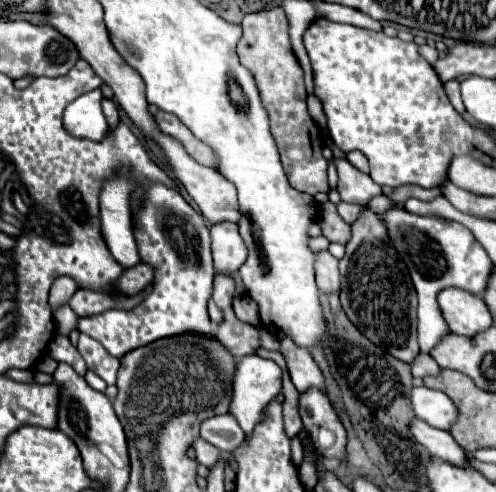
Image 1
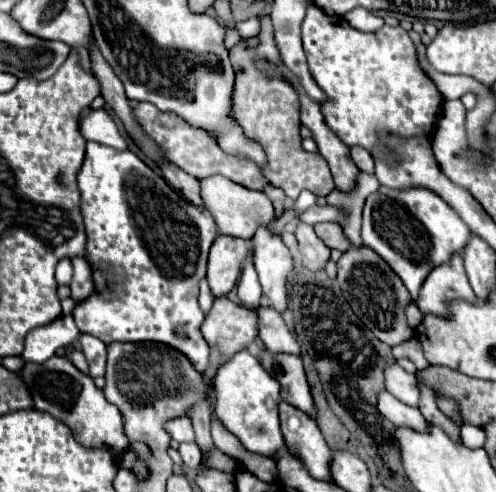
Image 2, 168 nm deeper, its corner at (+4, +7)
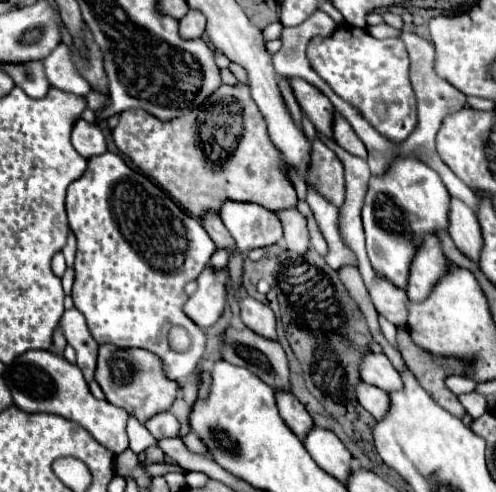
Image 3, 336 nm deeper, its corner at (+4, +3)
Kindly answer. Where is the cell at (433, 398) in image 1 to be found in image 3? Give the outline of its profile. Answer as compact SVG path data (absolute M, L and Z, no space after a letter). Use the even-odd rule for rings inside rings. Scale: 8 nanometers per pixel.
M365 353L359 363L359 377L361 381L375 385L387 393L391 389L403 387L399 381L397 369L391 365L391 361L383 353Z

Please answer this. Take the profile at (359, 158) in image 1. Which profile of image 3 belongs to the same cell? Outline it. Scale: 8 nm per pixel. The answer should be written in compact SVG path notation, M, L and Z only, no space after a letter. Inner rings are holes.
M337 111L333 113L333 141L339 147L343 147L345 151L349 151L351 155L357 155L357 157L367 159L365 145L359 141L359 137L355 137L355 131L351 129L349 121L343 119Z

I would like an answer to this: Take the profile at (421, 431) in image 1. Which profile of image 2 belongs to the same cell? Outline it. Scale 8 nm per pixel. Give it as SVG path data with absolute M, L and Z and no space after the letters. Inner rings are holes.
M383 391L383 393L379 393L377 399L379 399L379 403L377 403L379 413L383 413L383 417L387 417L397 427L407 427L407 429L417 429L417 431L423 431L429 427L427 419L421 415L421 411L417 407L403 405L391 393Z

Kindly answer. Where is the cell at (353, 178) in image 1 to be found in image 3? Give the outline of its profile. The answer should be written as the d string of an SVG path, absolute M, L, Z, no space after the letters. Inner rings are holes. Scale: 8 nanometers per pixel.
M295 77L291 79L293 85L293 93L303 109L305 115L309 115L309 119L313 121L315 129L327 137L331 137L331 101L319 91L315 89L311 83Z

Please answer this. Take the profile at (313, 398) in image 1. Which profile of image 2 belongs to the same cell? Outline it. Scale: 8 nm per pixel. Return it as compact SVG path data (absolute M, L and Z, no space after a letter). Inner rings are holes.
M269 351L263 353L261 365L281 383L281 399L287 401L289 405L295 405L309 417L317 417L317 409L313 403L311 387L303 369L301 357L279 357L271 355Z

